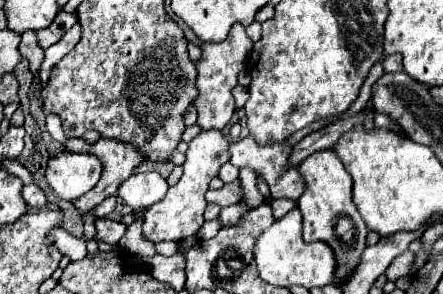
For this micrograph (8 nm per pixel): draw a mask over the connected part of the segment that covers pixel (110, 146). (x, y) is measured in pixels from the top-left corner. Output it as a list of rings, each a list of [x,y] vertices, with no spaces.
[[[68,139],[64,147],[76,153],[92,153],[104,163],[104,171],[98,185],[90,193],[84,193],[82,197],[74,199],[72,205],[78,213],[86,213],[98,203],[102,203],[106,197],[116,195],[120,183],[130,177],[134,169],[144,161],[144,157],[138,149],[134,149],[134,145],[126,145],[114,139],[100,139],[94,145],[88,145],[84,139]]]

